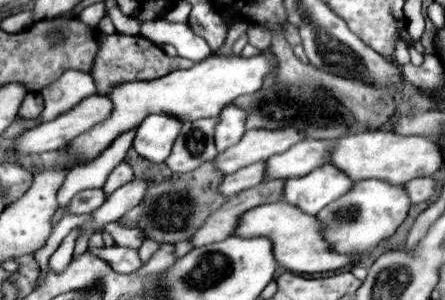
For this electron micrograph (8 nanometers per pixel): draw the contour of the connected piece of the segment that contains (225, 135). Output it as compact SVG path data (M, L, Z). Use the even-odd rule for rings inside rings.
M238 105L224 107L224 111L220 113L220 125L216 127L216 147L220 153L242 139L242 135L246 133L246 117L246 111Z

